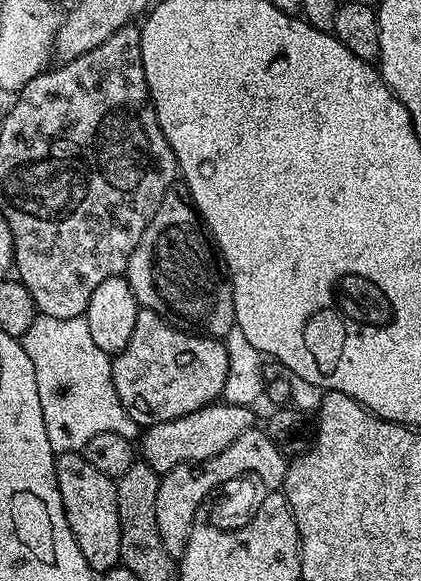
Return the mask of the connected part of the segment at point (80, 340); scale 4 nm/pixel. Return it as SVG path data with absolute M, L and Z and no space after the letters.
M38 315L22 338L22 344L26 355L30 355L30 363L34 363L46 439L50 439L53 453L79 453L102 431L114 431L129 439L141 436L141 426L126 415L118 391L114 391L112 357L94 344L83 316L54 319Z

